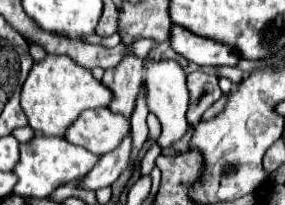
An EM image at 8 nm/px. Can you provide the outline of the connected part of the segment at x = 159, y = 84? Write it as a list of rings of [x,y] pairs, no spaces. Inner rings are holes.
[[[145,58],[145,80],[143,80],[145,92],[147,92],[147,108],[151,114],[155,114],[161,122],[161,138],[157,140],[163,148],[179,140],[185,130],[187,130],[187,102],[189,102],[189,92],[185,86],[185,72],[175,60],[153,60]]]

